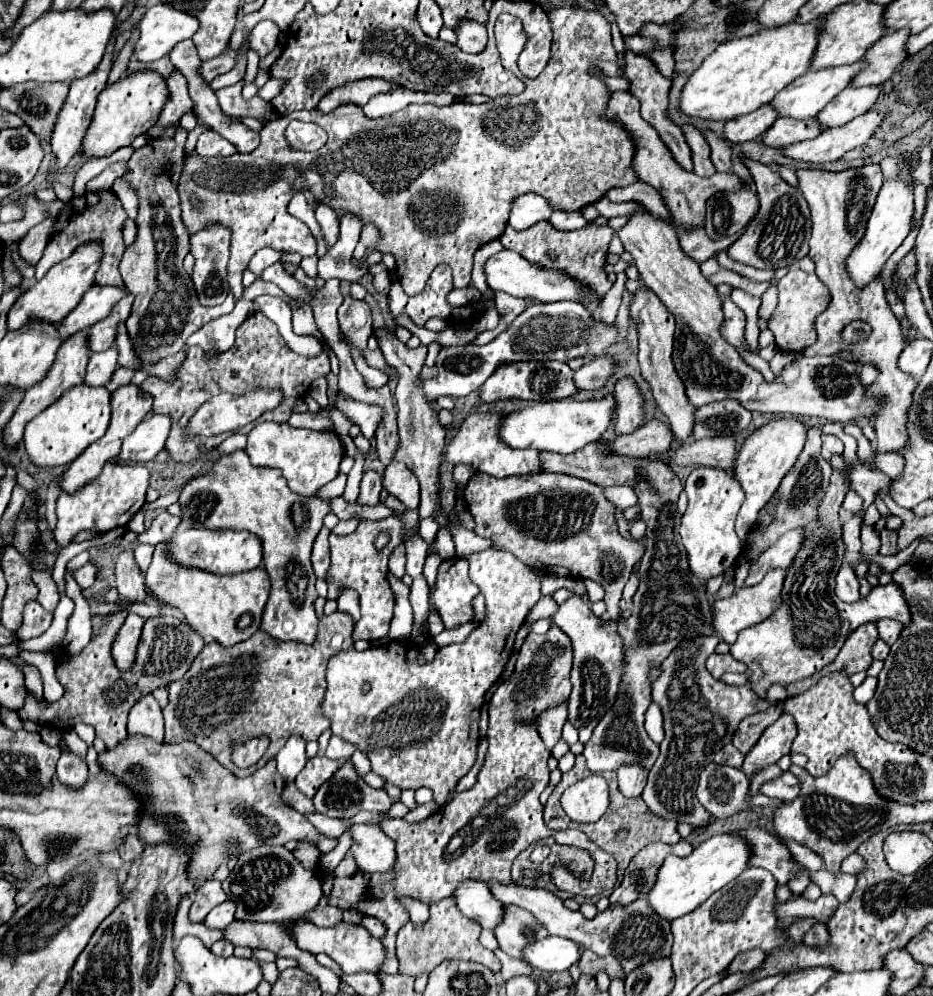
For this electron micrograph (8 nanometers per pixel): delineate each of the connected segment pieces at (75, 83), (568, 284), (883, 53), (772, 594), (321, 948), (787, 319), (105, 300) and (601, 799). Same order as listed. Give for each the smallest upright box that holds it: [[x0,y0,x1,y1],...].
[[51,27,117,169],[483,249,589,303],[851,33,909,87],[713,569,785,645],[287,921,385,973],[769,265,829,353],[57,287,127,341],[561,775,609,823]]

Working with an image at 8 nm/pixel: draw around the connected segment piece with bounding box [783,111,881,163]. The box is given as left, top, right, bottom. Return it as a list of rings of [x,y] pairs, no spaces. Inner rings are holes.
[[[867,111],[865,115],[855,117],[843,127],[827,129],[819,137],[793,143],[783,149],[783,155],[795,161],[809,161],[809,163],[829,163],[841,159],[847,151],[863,145],[881,123],[881,113]]]

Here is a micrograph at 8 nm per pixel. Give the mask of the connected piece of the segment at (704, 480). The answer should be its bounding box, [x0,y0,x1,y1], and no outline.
[679,467,745,583]

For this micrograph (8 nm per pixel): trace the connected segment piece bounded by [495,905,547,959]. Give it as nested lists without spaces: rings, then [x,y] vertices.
[[[503,905],[503,919],[495,927],[495,937],[499,941],[499,947],[517,959],[525,945],[547,937],[547,929],[539,925],[539,921],[525,909],[517,905]]]

